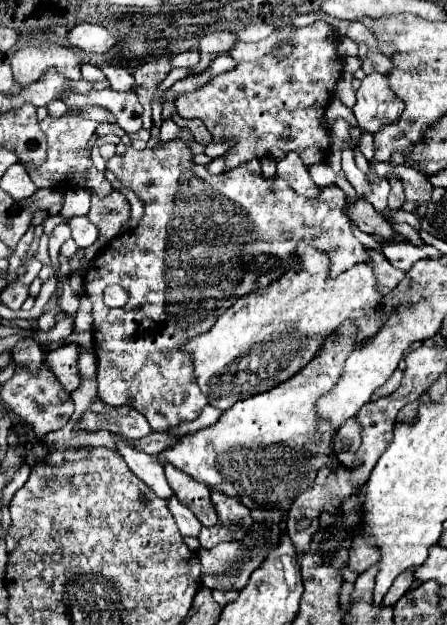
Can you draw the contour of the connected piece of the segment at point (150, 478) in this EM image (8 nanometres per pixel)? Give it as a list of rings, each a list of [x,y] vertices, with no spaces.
[[[114,435],[114,441],[116,441],[116,447],[118,447],[120,455],[124,457],[126,465],[130,467],[130,471],[132,471],[140,481],[144,481],[156,497],[168,501],[174,493],[172,493],[172,489],[170,489],[170,485],[168,485],[168,481],[166,481],[166,477],[164,477],[164,467],[162,467],[162,463],[160,463],[156,457],[152,457],[152,455],[146,455],[146,453],[136,451],[136,449],[130,447],[128,443],[124,443],[124,439],[118,437],[118,435]]]

